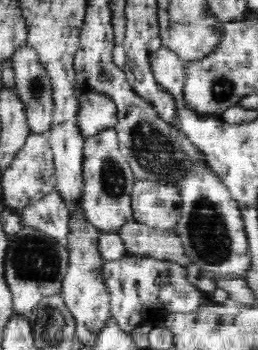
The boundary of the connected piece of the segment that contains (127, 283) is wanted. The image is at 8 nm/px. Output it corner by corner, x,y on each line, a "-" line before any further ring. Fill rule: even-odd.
125,254
119,260
104,261
101,267
110,293
110,313
123,332
133,332
136,326
151,321
153,317
162,317
167,313
193,312
203,302
207,302
204,293
187,280
184,269
171,261
164,261
152,256

